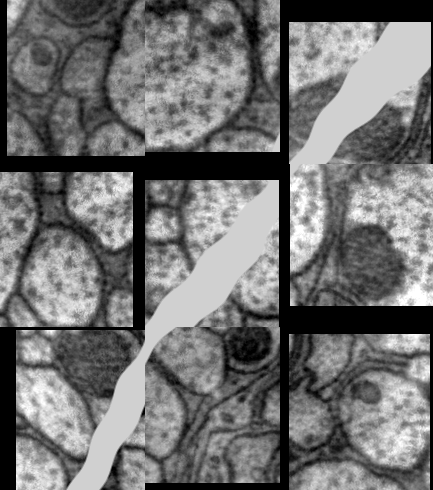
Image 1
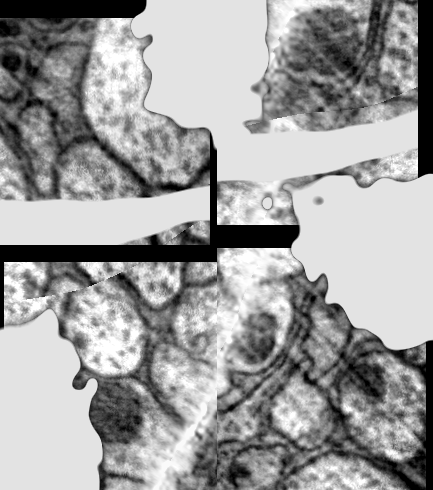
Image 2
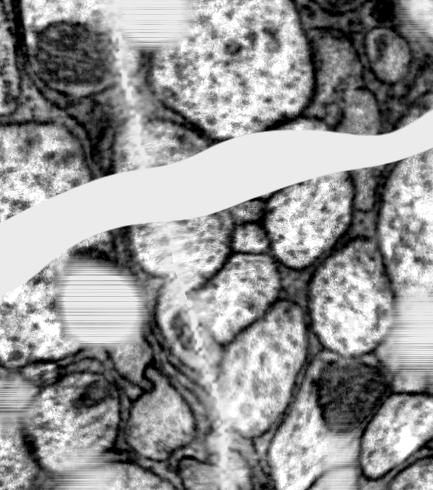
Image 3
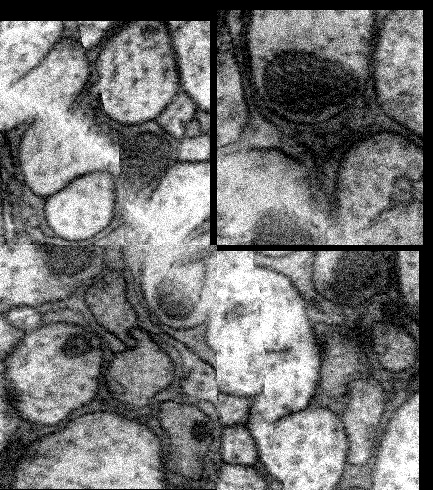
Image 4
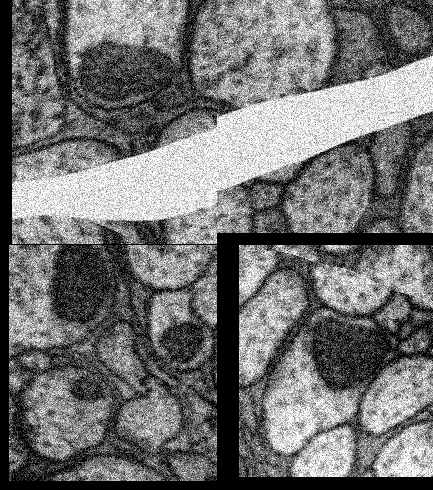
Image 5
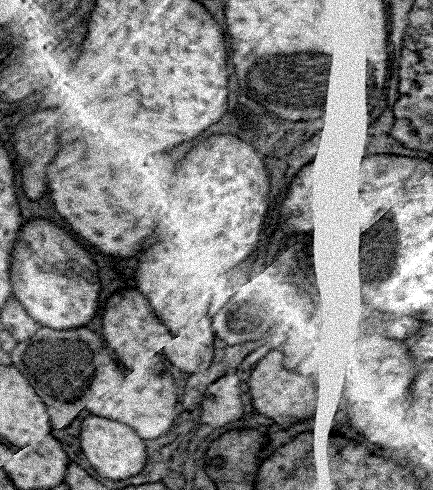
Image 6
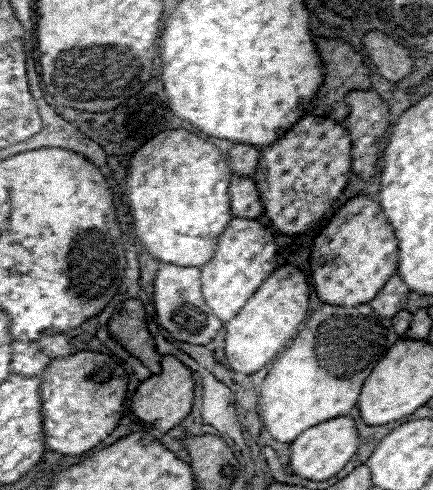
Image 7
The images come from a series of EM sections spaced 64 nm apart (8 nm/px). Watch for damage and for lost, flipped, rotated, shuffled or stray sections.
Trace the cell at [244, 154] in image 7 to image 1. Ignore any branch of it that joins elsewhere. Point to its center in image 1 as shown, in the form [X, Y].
[169, 192]

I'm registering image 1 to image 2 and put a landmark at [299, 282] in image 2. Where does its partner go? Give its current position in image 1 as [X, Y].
[302, 276]

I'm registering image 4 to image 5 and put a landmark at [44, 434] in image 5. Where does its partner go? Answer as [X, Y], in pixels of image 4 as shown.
[39, 399]

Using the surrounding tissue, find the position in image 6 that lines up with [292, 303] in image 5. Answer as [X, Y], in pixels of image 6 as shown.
[118, 332]

